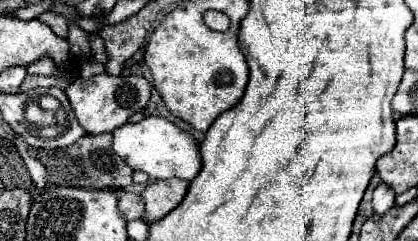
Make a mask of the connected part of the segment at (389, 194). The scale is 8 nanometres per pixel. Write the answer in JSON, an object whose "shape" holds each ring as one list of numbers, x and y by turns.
{"shape":[[381,182,373,192,373,210,375,210,375,214,381,216,383,212,389,212,393,206,395,206,395,192,393,192,391,186]]}

